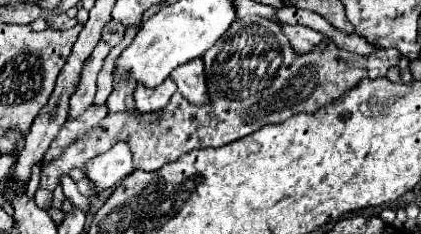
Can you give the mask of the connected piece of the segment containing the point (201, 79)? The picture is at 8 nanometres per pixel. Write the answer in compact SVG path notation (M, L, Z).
M193 59L193 63L185 63L185 67L177 67L171 79L177 83L179 93L193 105L209 103L207 87L205 87L205 73L203 73L203 59Z

